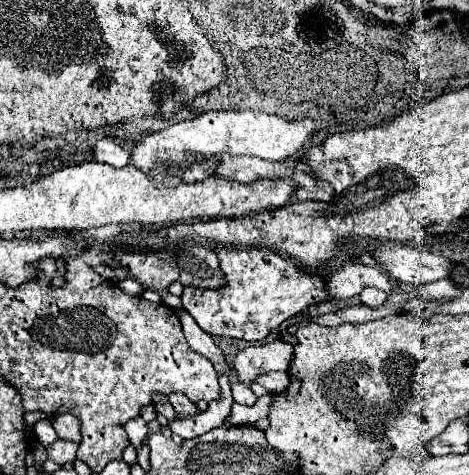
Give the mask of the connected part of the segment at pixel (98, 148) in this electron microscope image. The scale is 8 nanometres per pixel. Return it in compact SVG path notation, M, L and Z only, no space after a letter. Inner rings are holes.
M107 138L101 140L101 142L97 142L91 148L91 156L93 156L95 162L103 162L103 164L109 164L113 168L123 168L129 162L129 152L123 150L119 146L119 142L107 140Z

